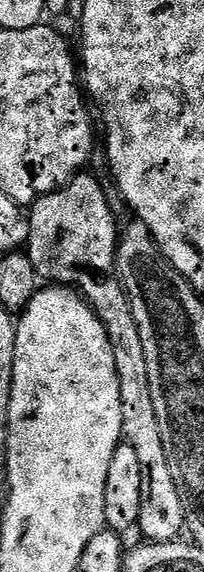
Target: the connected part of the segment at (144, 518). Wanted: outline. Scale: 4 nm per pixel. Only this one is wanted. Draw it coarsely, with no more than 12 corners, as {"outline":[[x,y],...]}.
{"outline":[[82,171],[28,210],[42,282],[76,289],[115,351],[124,444],[143,467],[137,529],[175,541],[143,339],[117,274],[119,218]]}

